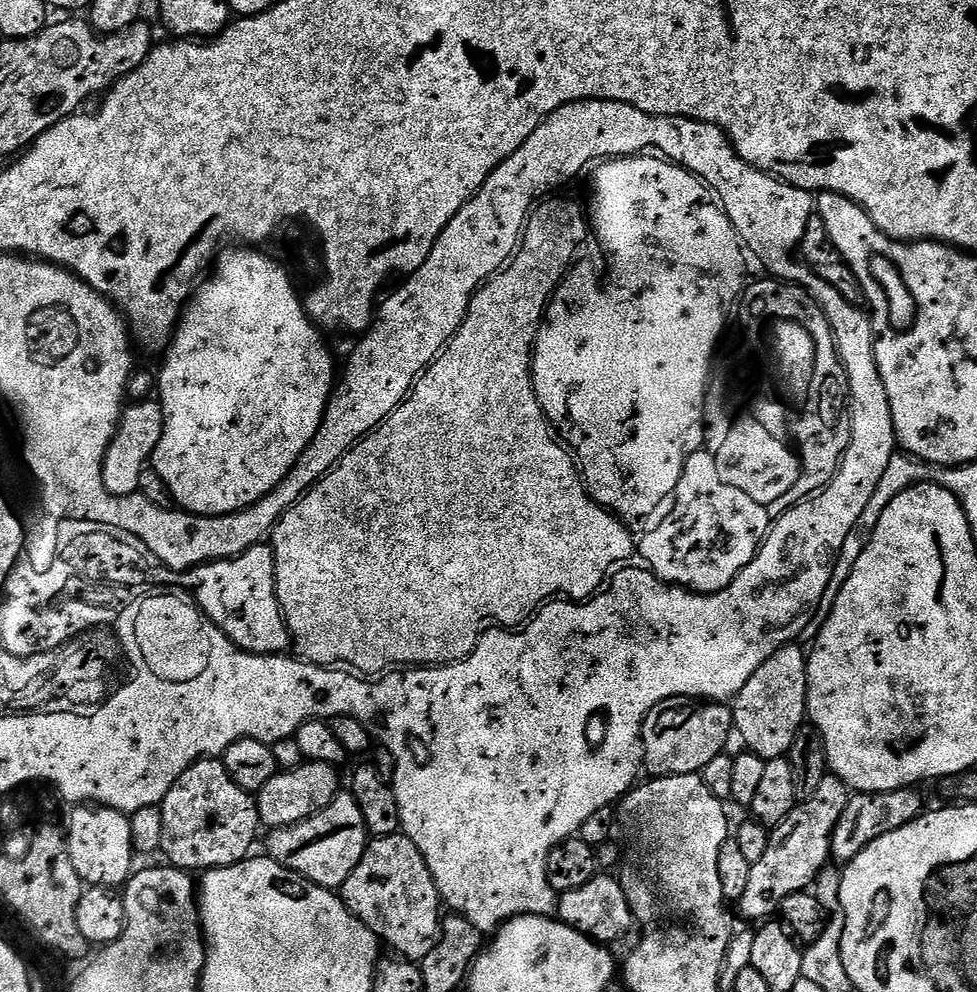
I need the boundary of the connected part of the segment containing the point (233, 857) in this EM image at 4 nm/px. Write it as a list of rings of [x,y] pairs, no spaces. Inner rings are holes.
[[[201,758],[191,765],[168,788],[158,805],[160,812],[160,848],[169,865],[189,874],[200,874],[209,868],[225,868],[239,864],[249,855],[256,831],[261,831],[260,815],[253,793],[238,787],[224,768],[220,758]]]

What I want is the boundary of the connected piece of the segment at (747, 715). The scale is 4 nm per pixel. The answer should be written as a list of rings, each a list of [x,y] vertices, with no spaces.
[[[799,643],[783,644],[782,647],[771,652],[760,664],[751,669],[748,681],[737,692],[730,704],[732,722],[735,731],[740,731],[744,739],[743,747],[747,751],[756,753],[757,756],[767,762],[779,760],[792,747],[792,739],[801,731],[806,720],[808,706],[808,662],[805,649],[799,648]]]

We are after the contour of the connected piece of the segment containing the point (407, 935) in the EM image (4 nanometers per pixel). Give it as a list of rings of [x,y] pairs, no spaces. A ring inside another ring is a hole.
[[[403,834],[377,836],[364,851],[358,866],[346,878],[342,889],[342,899],[349,912],[357,916],[385,945],[393,948],[405,960],[422,962],[430,950],[440,941],[442,927],[442,901],[434,878],[411,838]]]

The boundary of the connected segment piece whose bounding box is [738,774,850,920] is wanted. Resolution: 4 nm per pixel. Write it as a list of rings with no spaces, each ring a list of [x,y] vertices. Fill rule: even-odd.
[[[826,774],[818,782],[818,790],[814,790],[805,800],[797,803],[796,807],[789,812],[785,820],[780,821],[771,829],[772,837],[768,840],[768,845],[764,848],[764,853],[760,857],[755,857],[750,878],[746,882],[743,896],[738,901],[740,912],[748,920],[760,920],[763,916],[768,916],[772,911],[779,909],[784,900],[790,894],[803,892],[809,887],[808,883],[815,878],[816,872],[824,868],[824,863],[830,860],[832,850],[832,831],[836,828],[836,823],[842,818],[842,810],[846,810],[850,789],[843,784],[837,776]]]

